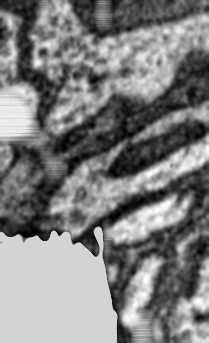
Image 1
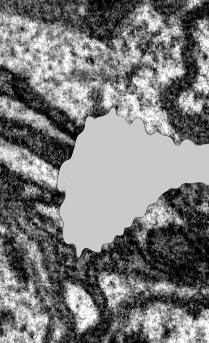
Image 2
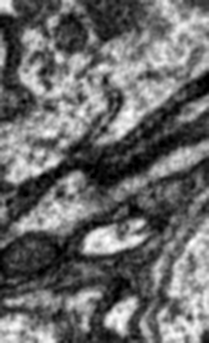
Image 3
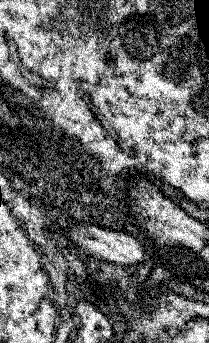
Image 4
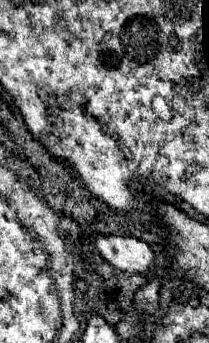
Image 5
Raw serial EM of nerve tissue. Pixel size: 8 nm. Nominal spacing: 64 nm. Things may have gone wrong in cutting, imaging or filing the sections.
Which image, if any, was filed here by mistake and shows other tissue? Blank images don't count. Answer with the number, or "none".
none

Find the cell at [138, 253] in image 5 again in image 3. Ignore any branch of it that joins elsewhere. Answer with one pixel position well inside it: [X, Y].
[122, 236]

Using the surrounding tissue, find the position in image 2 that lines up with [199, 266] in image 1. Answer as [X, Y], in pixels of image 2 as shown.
[9, 266]

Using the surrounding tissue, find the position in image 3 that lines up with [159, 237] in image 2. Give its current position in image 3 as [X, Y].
[49, 237]

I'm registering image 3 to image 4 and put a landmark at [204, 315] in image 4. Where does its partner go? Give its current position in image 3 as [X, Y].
[4, 315]

